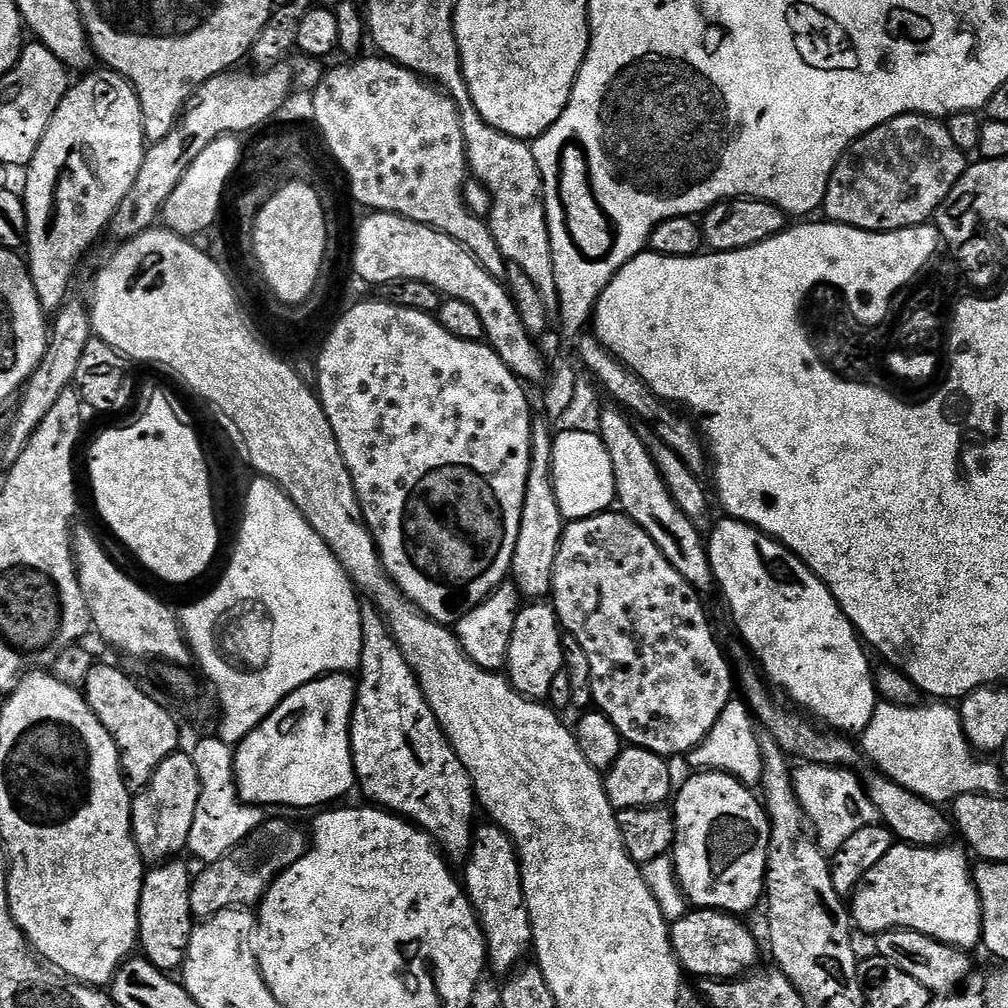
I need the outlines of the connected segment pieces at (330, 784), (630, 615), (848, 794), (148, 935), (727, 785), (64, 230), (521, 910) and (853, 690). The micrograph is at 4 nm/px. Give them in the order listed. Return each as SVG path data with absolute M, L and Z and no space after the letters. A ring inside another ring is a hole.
M343 672L311 680L306 686L290 693L249 736L243 737L234 748L239 799L247 805L285 804L288 808L316 809L343 801L340 799L351 788L357 787L356 770L352 766L351 733L356 686L357 681Z
M609 510L607 512L599 512L596 516L590 518L582 518L581 520L573 520L565 527L562 538L560 539L560 549L556 555L554 562L554 574L552 575L552 590L550 593L550 603L552 609L556 612L556 619L559 620L561 629L567 635L576 639L578 646L582 646L582 650L586 650L586 658L590 661L590 678L592 679L592 703L602 713L606 714L606 718L610 718L610 722L614 722L614 726L618 730L621 740L627 742L634 748L645 748L654 754L665 758L673 758L672 756L683 757L685 754L692 751L692 749L699 746L706 738L706 734L710 734L710 730L714 726L714 722L718 722L718 714L722 714L722 710L727 706L729 700L734 696L734 668L728 665L728 660L724 657L724 652L720 649L720 644L716 641L716 636L712 633L712 624L708 621L708 616L704 613L704 604L701 593L697 592L695 588L690 586L690 582L686 582L686 578L682 578L682 574L678 574L678 570L674 570L674 566L670 566L670 562L666 562L666 554L662 554L662 550L658 550L658 546L654 546L654 538L650 538L650 534L646 534L646 530L642 530L636 523L628 516L624 515L619 510Z
M804 764L795 769L792 777L798 802L803 806L808 823L814 829L820 849L826 854L835 854L842 842L846 842L846 838L877 823L876 807L870 802L861 777L856 777L854 773L843 768L826 768L823 764Z
M173 858L147 869L140 899L139 951L143 959L151 962L160 972L175 973L183 969L190 946L194 917L190 906L193 873L183 864L183 859ZM144 951L144 952L143 952Z
M696 772L681 788L679 785L674 796L676 843L670 855L676 865L680 889L684 891L689 905L697 909L743 914L759 900L761 903L765 895L764 875L768 869L770 826L761 797L752 792L755 791L749 785L725 772Z
M111 70L89 71L85 80L71 85L62 98L34 158L26 166L22 195L28 219L28 238L26 241L26 263L28 273L34 282L38 302L45 313L55 314L69 299L68 287L76 272L80 256L88 252L88 247L100 236L100 231L112 223L122 198L130 194L134 182L138 182L138 170L142 170L142 158L146 151L144 123L142 122L142 102L132 83Z
M491 822L477 827L472 833L472 849L466 857L468 869L462 872L462 883L472 901L472 909L480 919L484 940L488 943L488 964L496 972L511 974L525 963L524 955L532 948L532 927L524 901L520 857L512 840Z
M724 518L721 524L715 524L711 525L706 536L712 578L732 611L732 620L745 646L756 655L755 663L765 681L773 689L781 688L797 704L793 705L801 713L821 725L829 724L824 726L833 733L862 734L878 703L874 664L868 661L869 653L865 645L830 590L789 548L765 532L731 518Z

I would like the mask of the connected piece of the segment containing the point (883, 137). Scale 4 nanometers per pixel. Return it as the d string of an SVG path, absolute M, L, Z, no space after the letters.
M899 116L865 136L860 136L848 147L844 157L834 166L822 205L827 219L833 224L845 224L863 232L902 232L927 224L946 202L946 194L954 190L970 163L964 151L950 138L947 123L931 116Z

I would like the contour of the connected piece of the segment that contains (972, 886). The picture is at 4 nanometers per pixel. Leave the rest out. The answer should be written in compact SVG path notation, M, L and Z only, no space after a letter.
M900 842L893 846L852 893L853 925L871 934L893 930L920 932L957 950L972 950L975 944L977 947L984 935L980 895L970 864L968 868L969 853L963 847L952 847L918 848L914 852L916 860L908 860L909 845Z

